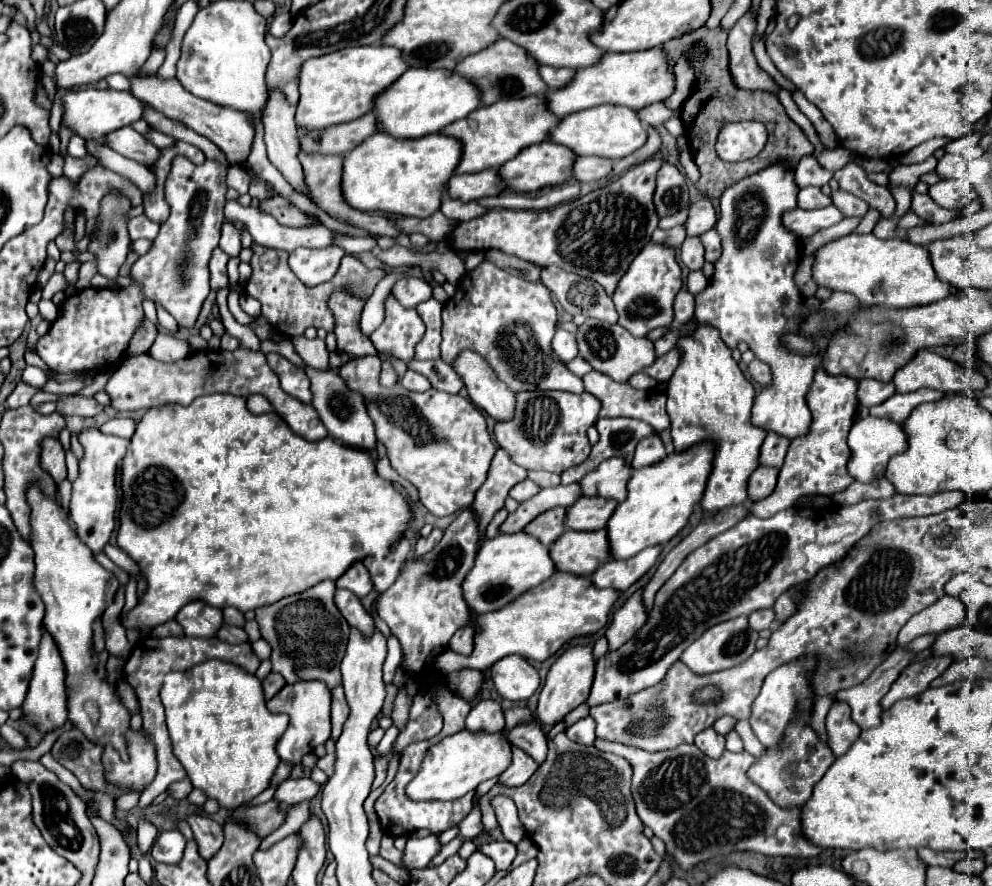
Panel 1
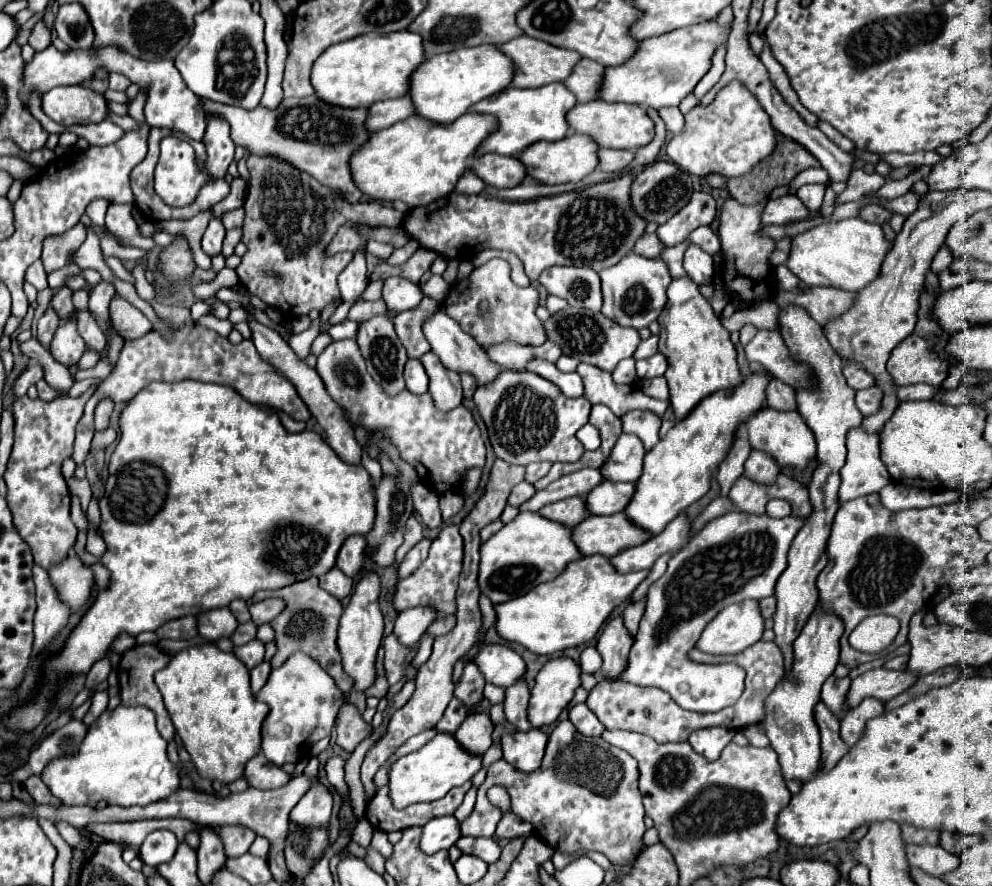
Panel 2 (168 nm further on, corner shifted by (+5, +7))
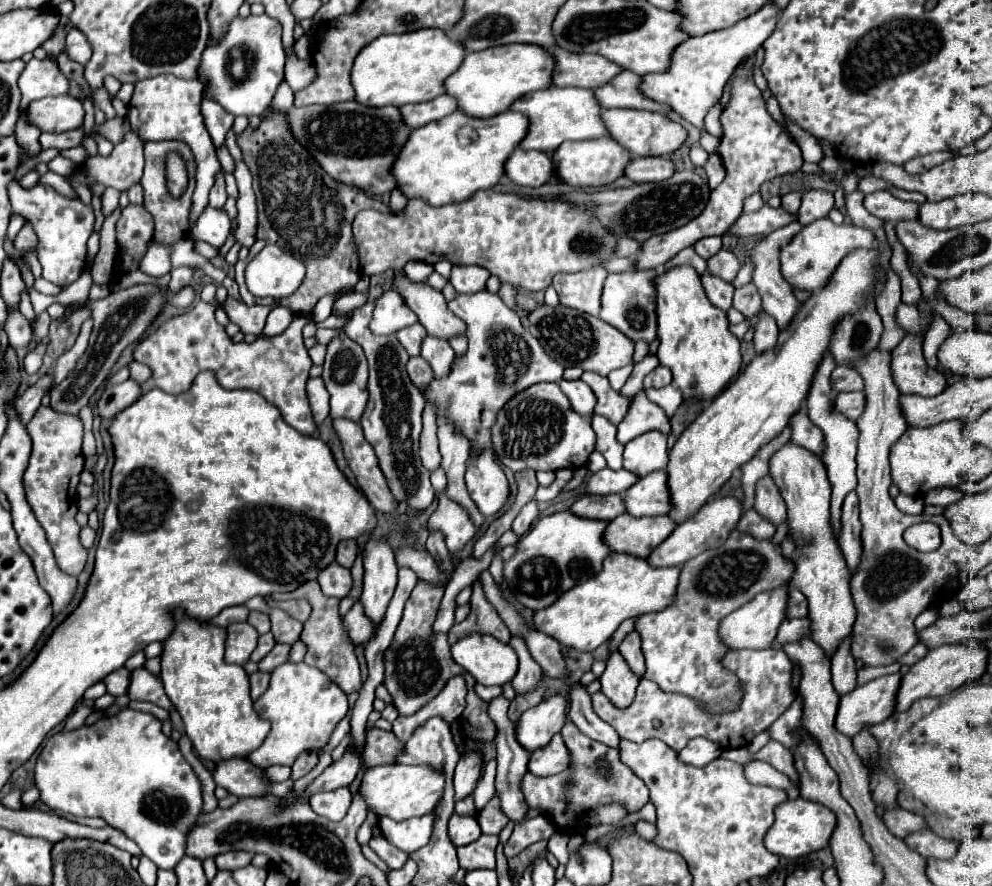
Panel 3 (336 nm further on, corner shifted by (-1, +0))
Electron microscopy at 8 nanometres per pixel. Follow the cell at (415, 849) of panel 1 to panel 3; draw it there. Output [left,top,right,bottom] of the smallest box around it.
[449,814,481,846]

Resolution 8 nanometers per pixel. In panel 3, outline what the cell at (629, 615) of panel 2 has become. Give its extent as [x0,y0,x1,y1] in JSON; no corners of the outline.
[619,632,645,678]

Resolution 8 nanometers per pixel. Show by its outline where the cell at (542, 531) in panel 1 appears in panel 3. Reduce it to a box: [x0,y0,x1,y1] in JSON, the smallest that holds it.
[571,494,625,520]

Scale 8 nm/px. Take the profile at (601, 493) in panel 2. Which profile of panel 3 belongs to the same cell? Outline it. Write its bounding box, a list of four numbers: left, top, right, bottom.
[623,470,669,516]

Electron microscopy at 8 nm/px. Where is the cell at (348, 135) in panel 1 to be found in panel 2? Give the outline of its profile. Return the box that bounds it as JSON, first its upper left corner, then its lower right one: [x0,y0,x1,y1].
[367,97,413,131]

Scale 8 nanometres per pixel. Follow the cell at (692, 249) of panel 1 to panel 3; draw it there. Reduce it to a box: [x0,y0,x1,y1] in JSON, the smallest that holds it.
[701,272,735,312]

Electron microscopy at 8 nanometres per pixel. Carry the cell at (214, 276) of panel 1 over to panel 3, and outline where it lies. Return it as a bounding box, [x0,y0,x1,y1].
[191,206,231,248]

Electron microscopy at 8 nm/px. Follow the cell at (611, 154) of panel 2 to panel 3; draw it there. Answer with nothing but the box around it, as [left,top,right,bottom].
[625,156,675,182]

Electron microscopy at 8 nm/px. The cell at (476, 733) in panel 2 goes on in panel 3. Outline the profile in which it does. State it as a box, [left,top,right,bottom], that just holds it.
[455,750,483,802]

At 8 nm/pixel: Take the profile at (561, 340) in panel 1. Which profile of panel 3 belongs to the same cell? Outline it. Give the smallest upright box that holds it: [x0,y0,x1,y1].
[423,290,563,516]

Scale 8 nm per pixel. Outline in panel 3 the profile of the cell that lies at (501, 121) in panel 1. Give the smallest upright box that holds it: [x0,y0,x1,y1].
[511,88,607,152]

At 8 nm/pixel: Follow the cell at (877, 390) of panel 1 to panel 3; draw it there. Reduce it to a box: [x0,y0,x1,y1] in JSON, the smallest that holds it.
[831,366,863,392]

